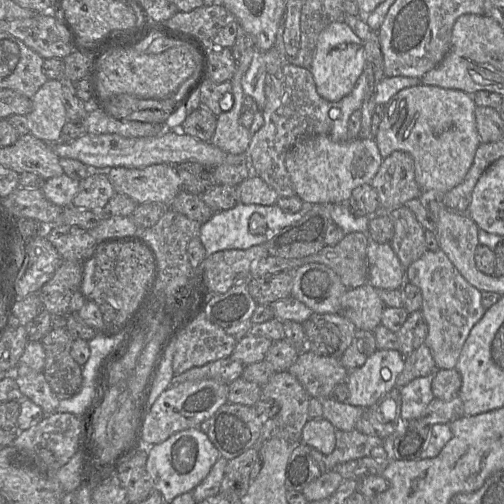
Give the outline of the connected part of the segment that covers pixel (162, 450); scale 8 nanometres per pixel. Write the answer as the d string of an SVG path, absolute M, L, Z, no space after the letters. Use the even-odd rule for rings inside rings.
M189 428L150 446L146 470L152 488L161 493L165 503L170 503L175 497L191 492L209 474L219 457L219 451L200 428Z

